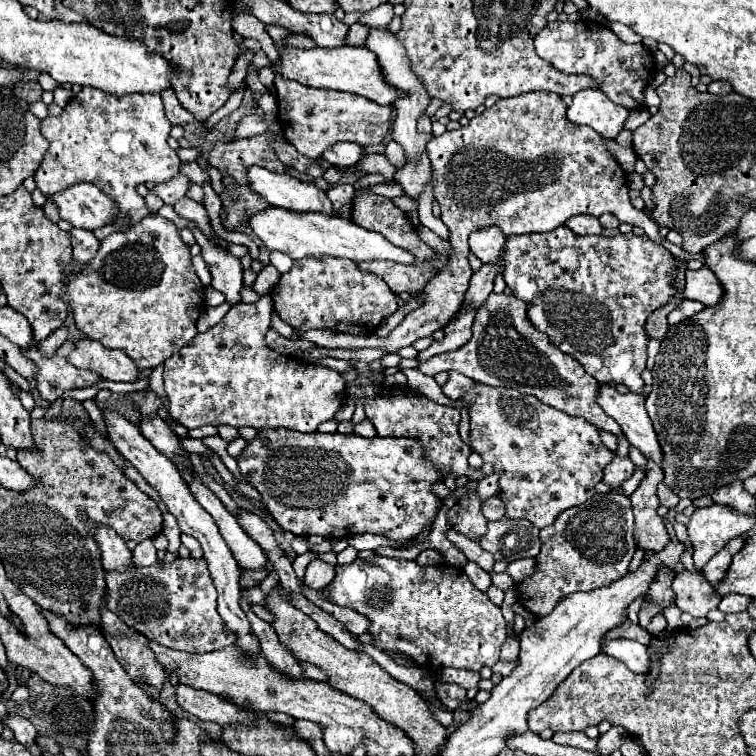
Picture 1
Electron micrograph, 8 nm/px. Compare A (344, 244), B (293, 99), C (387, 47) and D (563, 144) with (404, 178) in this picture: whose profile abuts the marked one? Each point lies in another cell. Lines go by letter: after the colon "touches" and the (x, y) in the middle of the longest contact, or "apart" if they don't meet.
A: apart
B: apart
C: touches (419, 158)
D: touches (429, 160)

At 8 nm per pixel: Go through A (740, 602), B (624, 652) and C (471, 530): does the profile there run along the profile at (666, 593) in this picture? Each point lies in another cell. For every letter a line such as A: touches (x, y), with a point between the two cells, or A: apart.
A: apart
B: apart
C: apart

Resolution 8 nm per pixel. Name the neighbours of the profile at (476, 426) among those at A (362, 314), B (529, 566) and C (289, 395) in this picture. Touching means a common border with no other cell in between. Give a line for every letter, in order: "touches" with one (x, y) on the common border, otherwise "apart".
A: apart
B: apart
C: apart

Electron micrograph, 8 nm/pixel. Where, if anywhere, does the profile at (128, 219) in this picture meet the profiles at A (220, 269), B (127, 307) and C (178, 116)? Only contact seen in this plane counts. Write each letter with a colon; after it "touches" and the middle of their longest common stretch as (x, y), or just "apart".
A: apart
B: touches (137, 223)
C: touches (164, 110)

